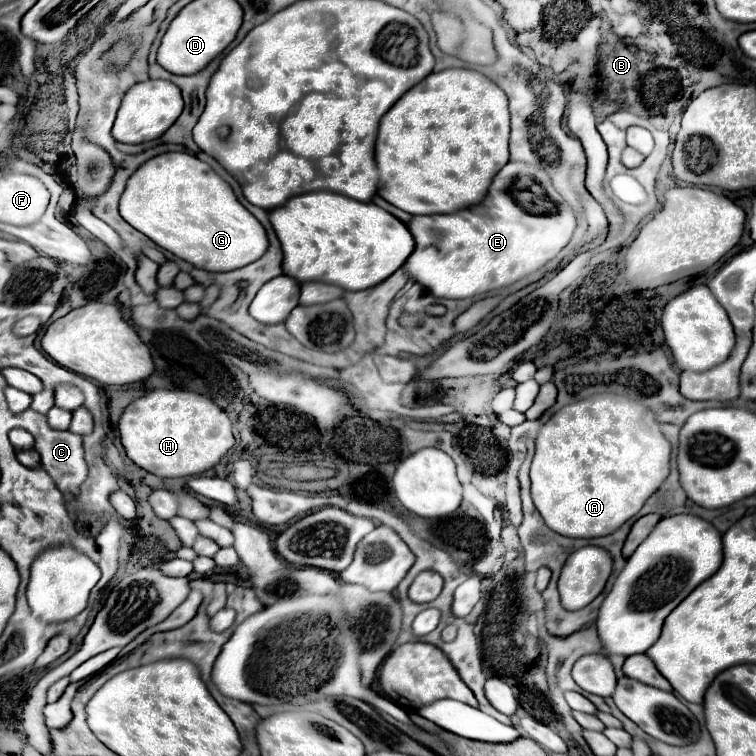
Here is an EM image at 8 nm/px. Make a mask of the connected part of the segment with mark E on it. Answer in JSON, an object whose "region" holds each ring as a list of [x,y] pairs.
{"region":[[[504,167],[494,177],[486,203],[474,209],[460,209],[456,213],[448,215],[416,215],[408,223],[408,229],[416,241],[414,253],[406,259],[402,265],[406,275],[420,283],[428,293],[442,299],[468,299],[474,295],[484,295],[496,289],[504,289],[538,269],[542,269],[548,261],[552,261],[572,239],[576,229],[576,217],[570,209],[570,205],[560,205],[560,213],[556,215],[538,215],[538,219],[532,219],[532,215],[524,213],[506,193],[508,185],[508,173],[504,173]]]}

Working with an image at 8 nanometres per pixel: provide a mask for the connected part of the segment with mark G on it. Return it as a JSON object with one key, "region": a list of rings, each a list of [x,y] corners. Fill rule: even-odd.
{"region":[[[162,153],[148,159],[128,179],[120,215],[156,245],[206,271],[246,267],[268,249],[264,227],[238,203],[232,187],[210,165],[188,153]]]}

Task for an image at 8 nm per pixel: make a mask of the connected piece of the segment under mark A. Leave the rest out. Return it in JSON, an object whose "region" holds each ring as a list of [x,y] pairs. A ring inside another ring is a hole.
{"region":[[[596,393],[590,395],[586,399],[574,401],[570,405],[564,405],[562,409],[558,409],[550,421],[540,429],[538,437],[536,437],[536,453],[532,459],[532,467],[530,467],[530,479],[532,479],[532,499],[536,509],[540,511],[540,515],[544,517],[544,521],[548,523],[548,527],[560,535],[566,537],[602,537],[602,535],[610,535],[616,529],[620,529],[620,525],[624,525],[630,517],[634,517],[642,505],[648,501],[650,495],[654,495],[658,491],[658,487],[666,481],[668,473],[670,473],[670,453],[672,453],[672,445],[670,441],[664,437],[664,433],[660,431],[660,421],[654,417],[654,413],[640,401],[628,397],[628,395],[620,395],[620,393]]]}

